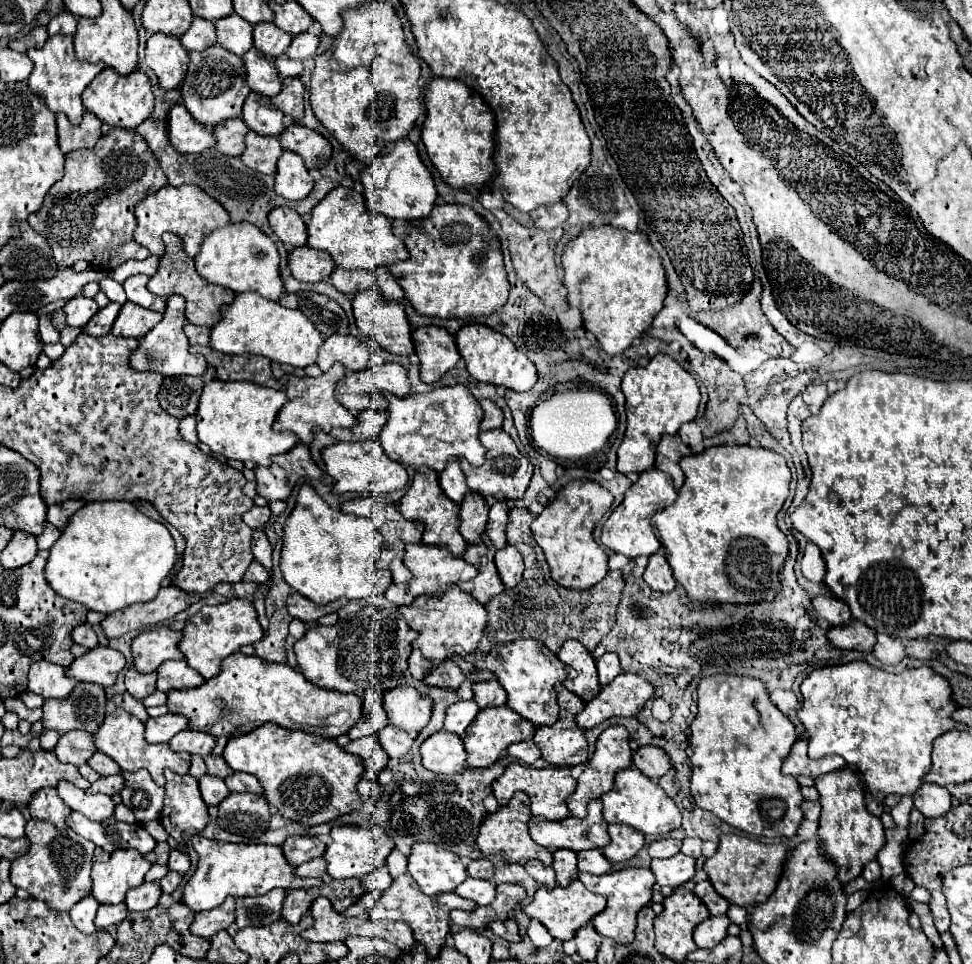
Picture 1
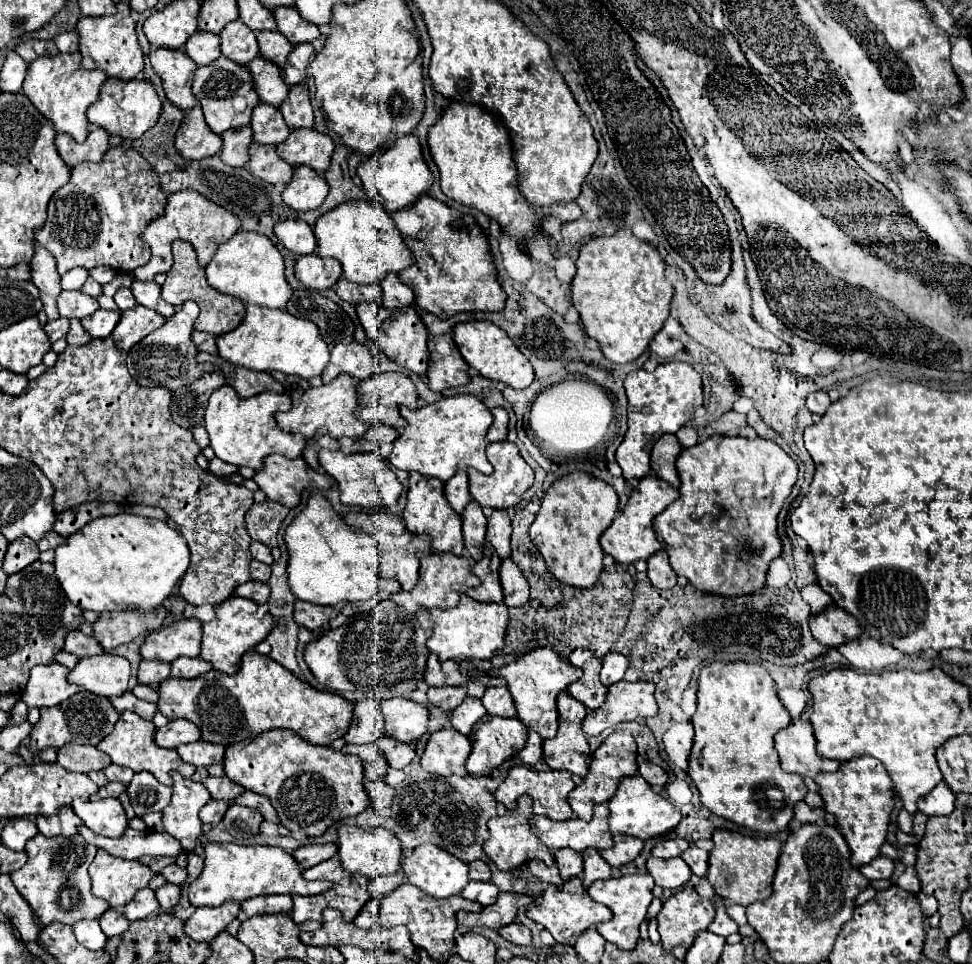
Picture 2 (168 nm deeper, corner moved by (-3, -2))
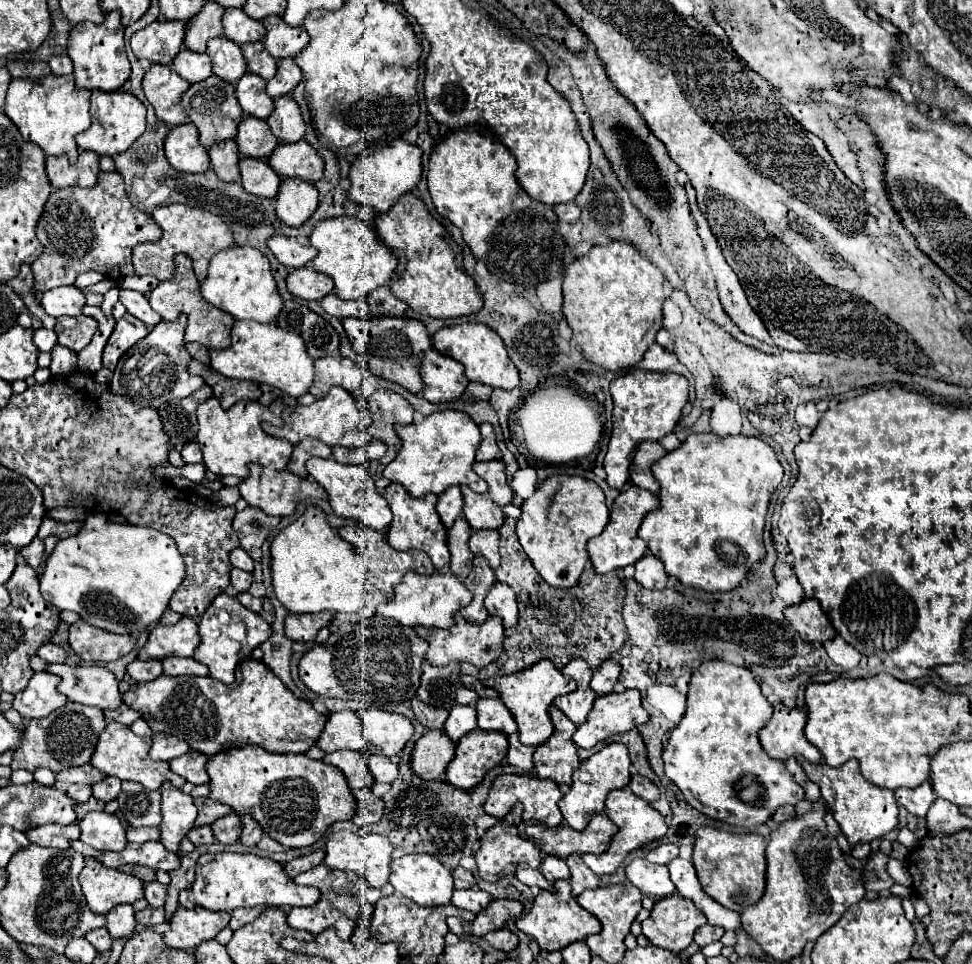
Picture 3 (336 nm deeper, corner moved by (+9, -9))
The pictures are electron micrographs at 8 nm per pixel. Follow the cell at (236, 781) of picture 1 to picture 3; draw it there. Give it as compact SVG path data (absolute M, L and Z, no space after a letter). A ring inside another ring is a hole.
M241 816L241 822L243 822L243 832L241 832L239 842L245 844L245 846L249 846L249 848L257 846L257 842L263 836L263 832L259 830L259 824L253 818L245 818L245 816Z

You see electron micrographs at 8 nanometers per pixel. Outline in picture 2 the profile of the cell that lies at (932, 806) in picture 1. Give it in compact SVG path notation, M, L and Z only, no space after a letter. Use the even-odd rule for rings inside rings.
M937 783L927 795L919 797L917 807L921 813L925 815L951 815L955 805L955 795L951 793L951 789L947 787L947 783Z

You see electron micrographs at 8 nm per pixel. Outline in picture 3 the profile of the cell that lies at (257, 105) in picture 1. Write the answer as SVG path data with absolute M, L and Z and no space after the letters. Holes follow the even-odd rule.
M245 116L241 120L235 142L243 158L259 158L259 160L267 160L277 146L277 138L271 134L267 122L255 116Z

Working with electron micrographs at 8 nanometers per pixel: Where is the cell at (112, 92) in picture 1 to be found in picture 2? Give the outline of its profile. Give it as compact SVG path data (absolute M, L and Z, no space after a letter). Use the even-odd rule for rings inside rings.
M109 77L101 85L99 99L87 109L87 119L93 125L103 127L109 135L119 135L123 139L139 139L145 131L149 131L161 113L161 101L147 79L131 79L131 81L119 81L115 77Z

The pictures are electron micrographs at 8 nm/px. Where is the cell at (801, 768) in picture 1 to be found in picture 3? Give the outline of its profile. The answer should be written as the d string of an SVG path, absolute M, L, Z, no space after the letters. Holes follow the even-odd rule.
M775 704L775 712L767 726L759 730L759 740L763 750L771 758L787 760L789 756L805 756L809 762L817 764L821 760L821 752L805 738L803 728L807 722L805 708L793 708L785 704Z

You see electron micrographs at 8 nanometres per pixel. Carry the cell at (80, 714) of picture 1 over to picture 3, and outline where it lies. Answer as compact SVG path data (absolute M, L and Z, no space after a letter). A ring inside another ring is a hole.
M67 702L67 706L51 712L47 718L29 720L27 738L23 738L23 750L19 750L19 754L13 754L11 768L35 772L39 766L45 766L57 774L65 768L89 764L103 728L105 728L103 710Z

